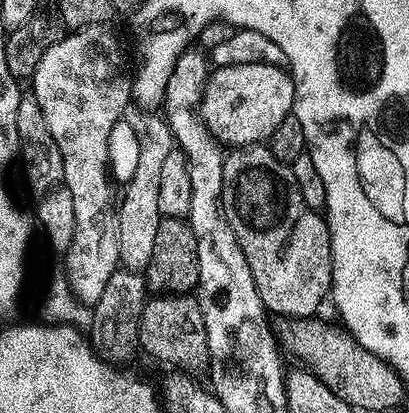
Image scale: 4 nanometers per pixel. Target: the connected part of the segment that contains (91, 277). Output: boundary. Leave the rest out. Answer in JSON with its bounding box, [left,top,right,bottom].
[30,24,132,306]

